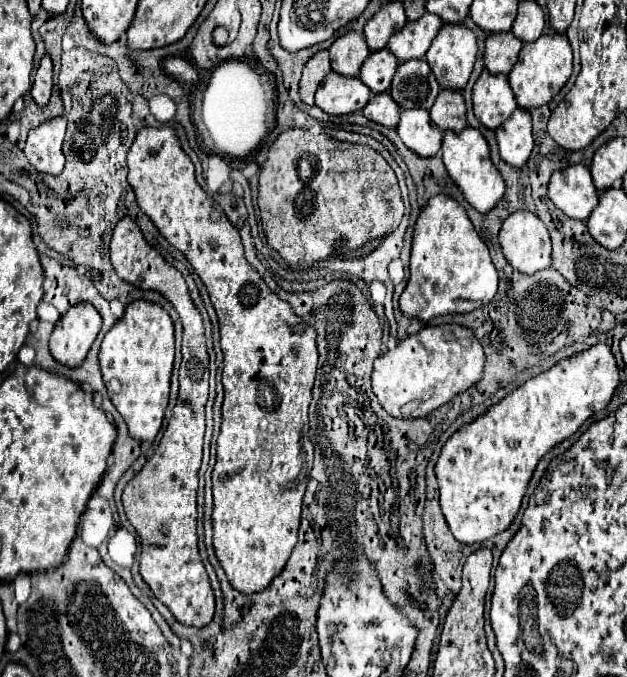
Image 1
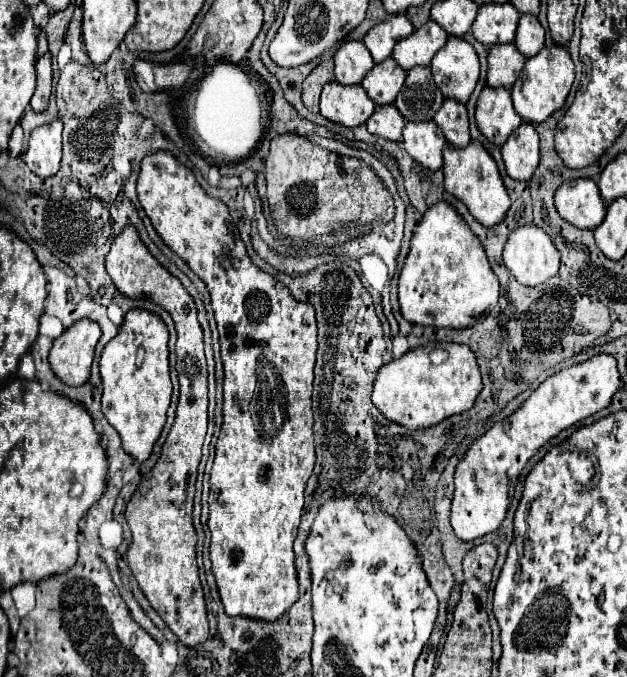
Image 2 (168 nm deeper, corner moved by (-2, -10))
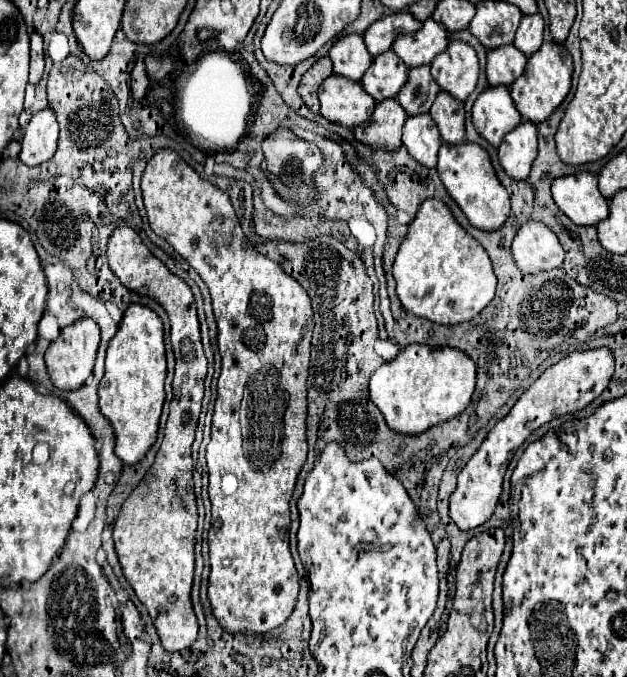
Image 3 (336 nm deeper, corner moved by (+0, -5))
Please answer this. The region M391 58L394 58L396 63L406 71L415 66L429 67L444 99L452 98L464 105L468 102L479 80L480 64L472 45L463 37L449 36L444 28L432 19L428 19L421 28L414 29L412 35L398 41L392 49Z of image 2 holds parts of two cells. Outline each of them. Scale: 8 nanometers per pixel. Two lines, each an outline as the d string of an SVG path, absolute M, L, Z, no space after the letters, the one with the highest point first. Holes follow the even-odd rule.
M428 19L421 28L414 29L412 35L396 43L391 58L406 71L415 66L429 67L434 55L445 46L448 37L444 28Z
M449 36L429 66L445 98L466 104L479 80L480 64L472 45L463 37Z

